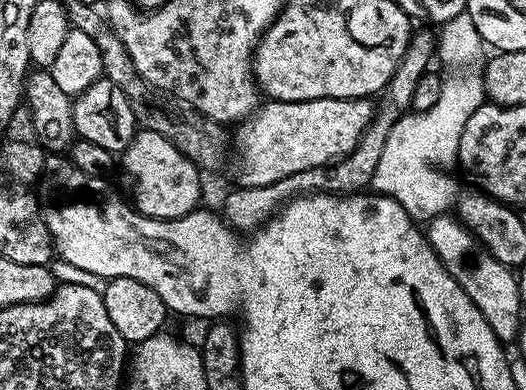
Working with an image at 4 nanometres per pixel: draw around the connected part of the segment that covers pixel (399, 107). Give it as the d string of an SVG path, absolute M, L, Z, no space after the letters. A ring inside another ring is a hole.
M412 32L411 42L397 67L389 79L386 89L381 94L381 104L376 108L375 118L367 128L367 134L357 143L357 147L348 155L321 169L301 171L297 175L289 175L285 179L277 179L277 183L269 183L265 187L235 187L235 190L223 201L221 216L232 229L247 235L267 224L287 202L295 197L308 193L333 193L350 195L364 192L370 186L373 175L377 171L377 163L381 159L381 151L385 151L385 139L389 139L389 131L402 119L404 113L411 109L413 91L424 73L432 68L431 57L437 53L437 37L432 33Z

